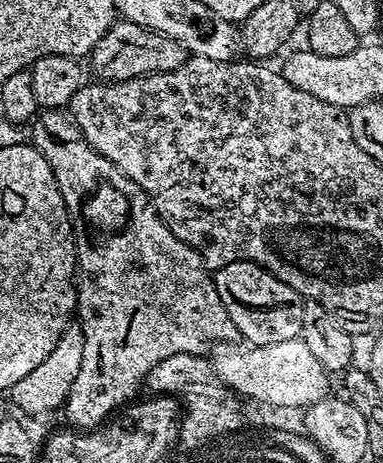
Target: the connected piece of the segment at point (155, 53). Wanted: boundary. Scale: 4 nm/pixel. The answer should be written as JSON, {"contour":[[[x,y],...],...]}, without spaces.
{"contour":[[[116,19],[105,36],[95,44],[89,55],[91,69],[100,82],[128,81],[154,73],[177,71],[188,59],[187,48],[177,39],[169,39],[164,33],[141,27],[132,21]]]}

